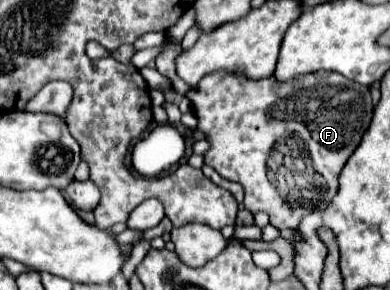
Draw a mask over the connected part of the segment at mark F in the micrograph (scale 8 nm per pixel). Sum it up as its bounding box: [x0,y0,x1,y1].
[187,70,373,230]

